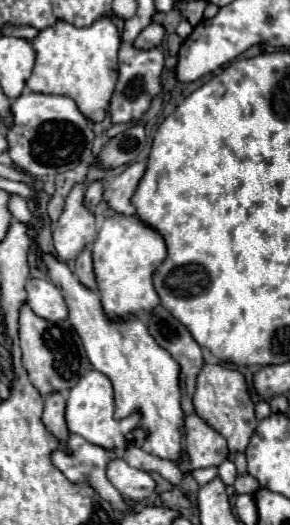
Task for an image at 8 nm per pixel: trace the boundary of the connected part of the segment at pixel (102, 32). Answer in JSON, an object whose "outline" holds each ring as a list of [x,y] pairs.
{"outline":[[[98,19],[94,25],[78,29],[70,23],[58,21],[54,27],[42,29],[32,41],[32,47],[36,51],[36,65],[26,85],[36,93],[72,97],[88,121],[104,121],[118,81],[120,33],[116,25],[110,19]]]}

